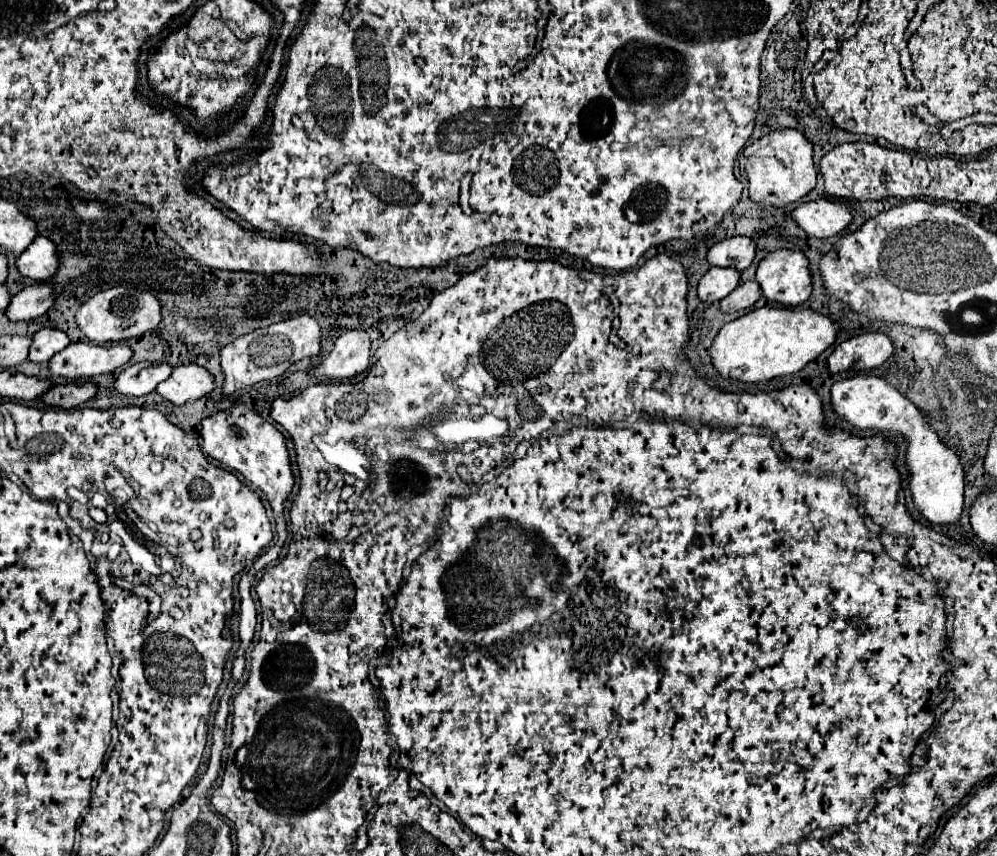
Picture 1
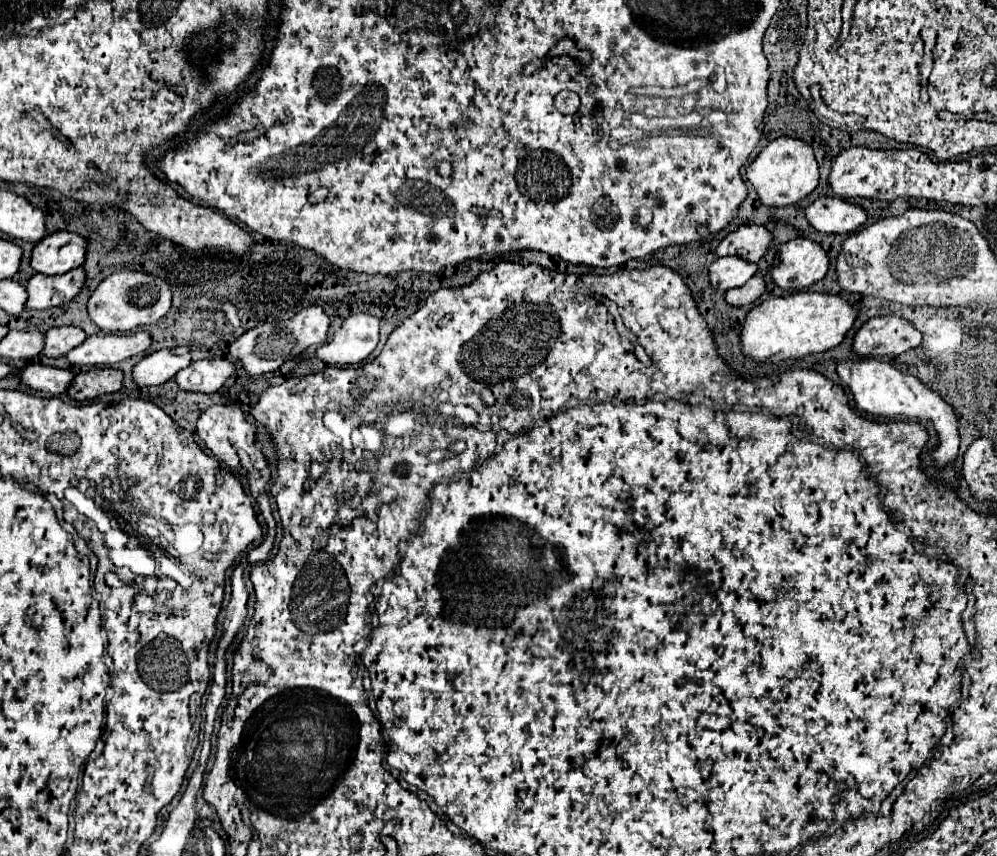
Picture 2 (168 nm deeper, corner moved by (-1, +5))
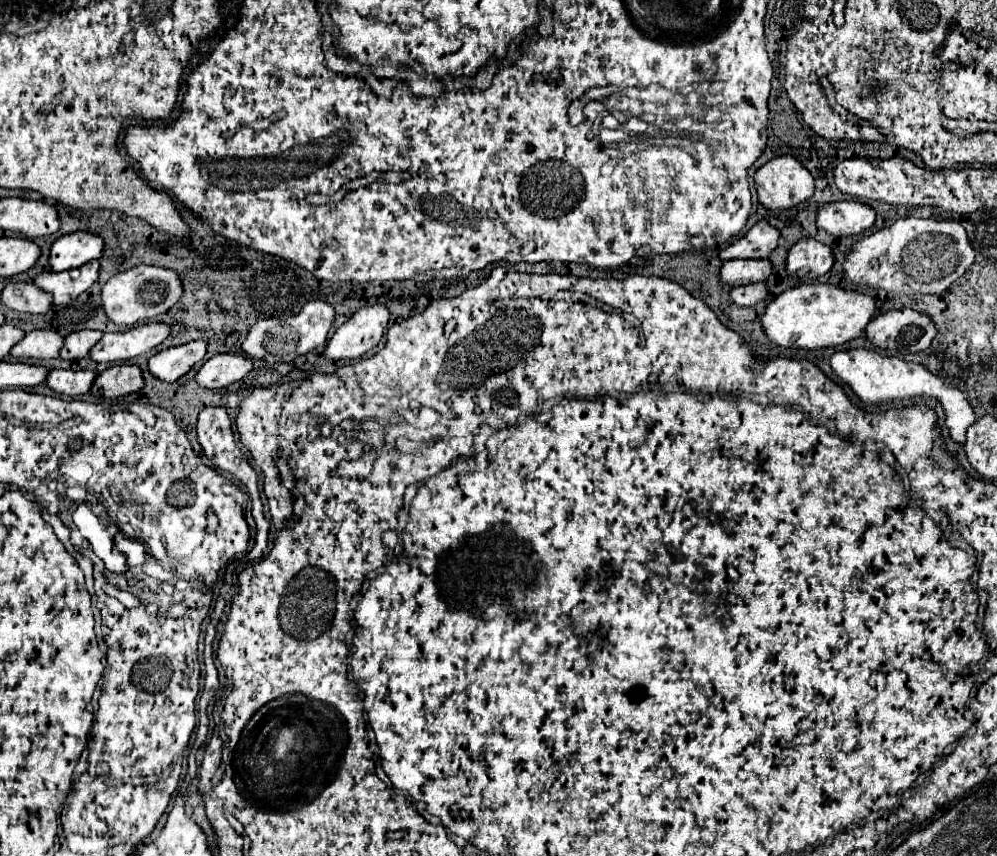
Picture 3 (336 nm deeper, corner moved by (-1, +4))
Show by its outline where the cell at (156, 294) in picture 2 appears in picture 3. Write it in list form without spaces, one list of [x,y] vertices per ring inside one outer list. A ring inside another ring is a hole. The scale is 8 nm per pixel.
[[[138,265],[110,277],[102,287],[100,299],[104,313],[112,323],[122,327],[134,327],[136,323],[164,315],[180,299],[180,295],[182,295],[182,283],[176,271],[152,265]]]

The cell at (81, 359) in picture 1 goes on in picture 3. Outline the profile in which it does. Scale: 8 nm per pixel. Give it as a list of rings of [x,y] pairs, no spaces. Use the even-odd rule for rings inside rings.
[[[146,323],[128,331],[104,333],[96,347],[90,349],[88,357],[96,363],[128,361],[142,353],[148,353],[168,337],[170,329],[164,323]]]

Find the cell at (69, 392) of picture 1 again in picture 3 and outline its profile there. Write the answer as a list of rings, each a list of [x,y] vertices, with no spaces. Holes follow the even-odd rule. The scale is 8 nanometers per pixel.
[[[116,365],[98,373],[90,393],[96,397],[122,397],[138,391],[142,385],[142,373],[136,365]]]

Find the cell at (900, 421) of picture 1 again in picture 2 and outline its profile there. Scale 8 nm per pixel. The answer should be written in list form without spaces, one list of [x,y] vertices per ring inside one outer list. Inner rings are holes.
[[[860,358],[860,360],[844,360],[836,366],[838,376],[842,382],[850,388],[854,402],[860,410],[868,414],[878,414],[886,418],[918,418],[928,420],[938,430],[938,446],[934,448],[932,456],[936,458],[938,466],[948,466],[956,460],[958,446],[960,446],[960,434],[958,434],[958,416],[954,414],[954,408],[944,402],[936,392],[926,388],[918,378],[904,374],[896,366],[888,362],[880,362],[876,358]]]

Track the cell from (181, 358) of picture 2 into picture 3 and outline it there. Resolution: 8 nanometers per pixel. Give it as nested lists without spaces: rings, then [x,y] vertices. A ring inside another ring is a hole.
[[[190,341],[180,347],[170,347],[164,349],[156,355],[150,357],[148,361],[148,371],[160,379],[160,381],[176,381],[178,377],[186,375],[192,365],[202,361],[206,355],[206,343],[204,341]]]

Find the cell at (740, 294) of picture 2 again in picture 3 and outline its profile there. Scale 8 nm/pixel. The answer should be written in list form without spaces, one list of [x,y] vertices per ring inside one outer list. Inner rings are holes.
[[[752,283],[752,285],[744,285],[744,287],[732,287],[730,297],[736,305],[742,307],[752,307],[758,305],[760,301],[764,301],[768,295],[766,283]]]

